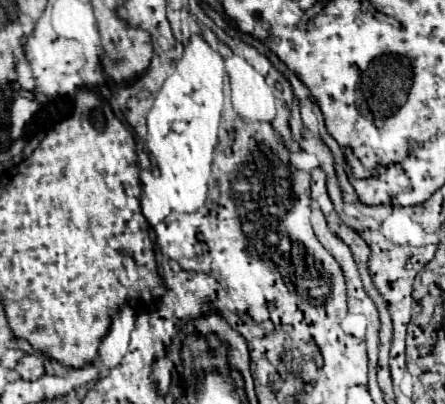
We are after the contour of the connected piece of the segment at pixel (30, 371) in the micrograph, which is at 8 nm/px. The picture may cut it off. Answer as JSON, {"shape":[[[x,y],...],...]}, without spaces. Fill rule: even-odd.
{"shape":[[[24,355],[24,357],[18,361],[16,371],[20,373],[22,379],[26,379],[26,381],[36,381],[36,379],[40,379],[40,377],[44,375],[44,363],[42,363],[42,359],[36,357],[36,355]]]}

